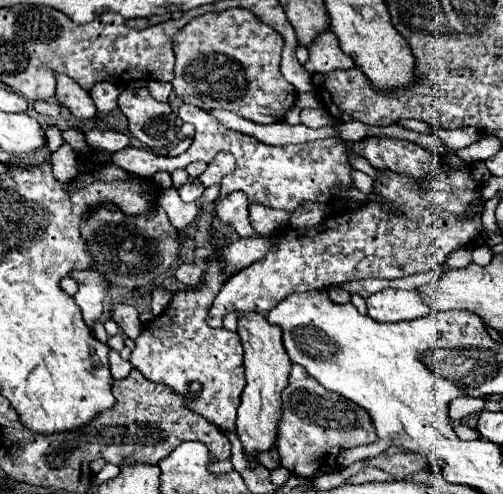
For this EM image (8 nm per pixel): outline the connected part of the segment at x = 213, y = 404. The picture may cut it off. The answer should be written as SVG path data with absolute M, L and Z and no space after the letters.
M237 239L229 247L221 249L221 257L227 263L225 273L219 269L213 255L205 275L205 283L197 287L197 291L193 289L177 291L167 311L145 325L143 333L135 341L135 349L129 359L131 365L139 369L141 375L145 375L145 379L167 385L177 395L185 395L187 385L193 379L197 379L201 383L201 393L191 397L187 407L197 415L209 419L223 433L229 431L235 433L239 395L243 391L243 379L245 379L243 347L237 333L231 333L227 329L211 329L205 323L205 317L227 277L251 265L253 261L261 259L271 247L273 247L271 239Z

